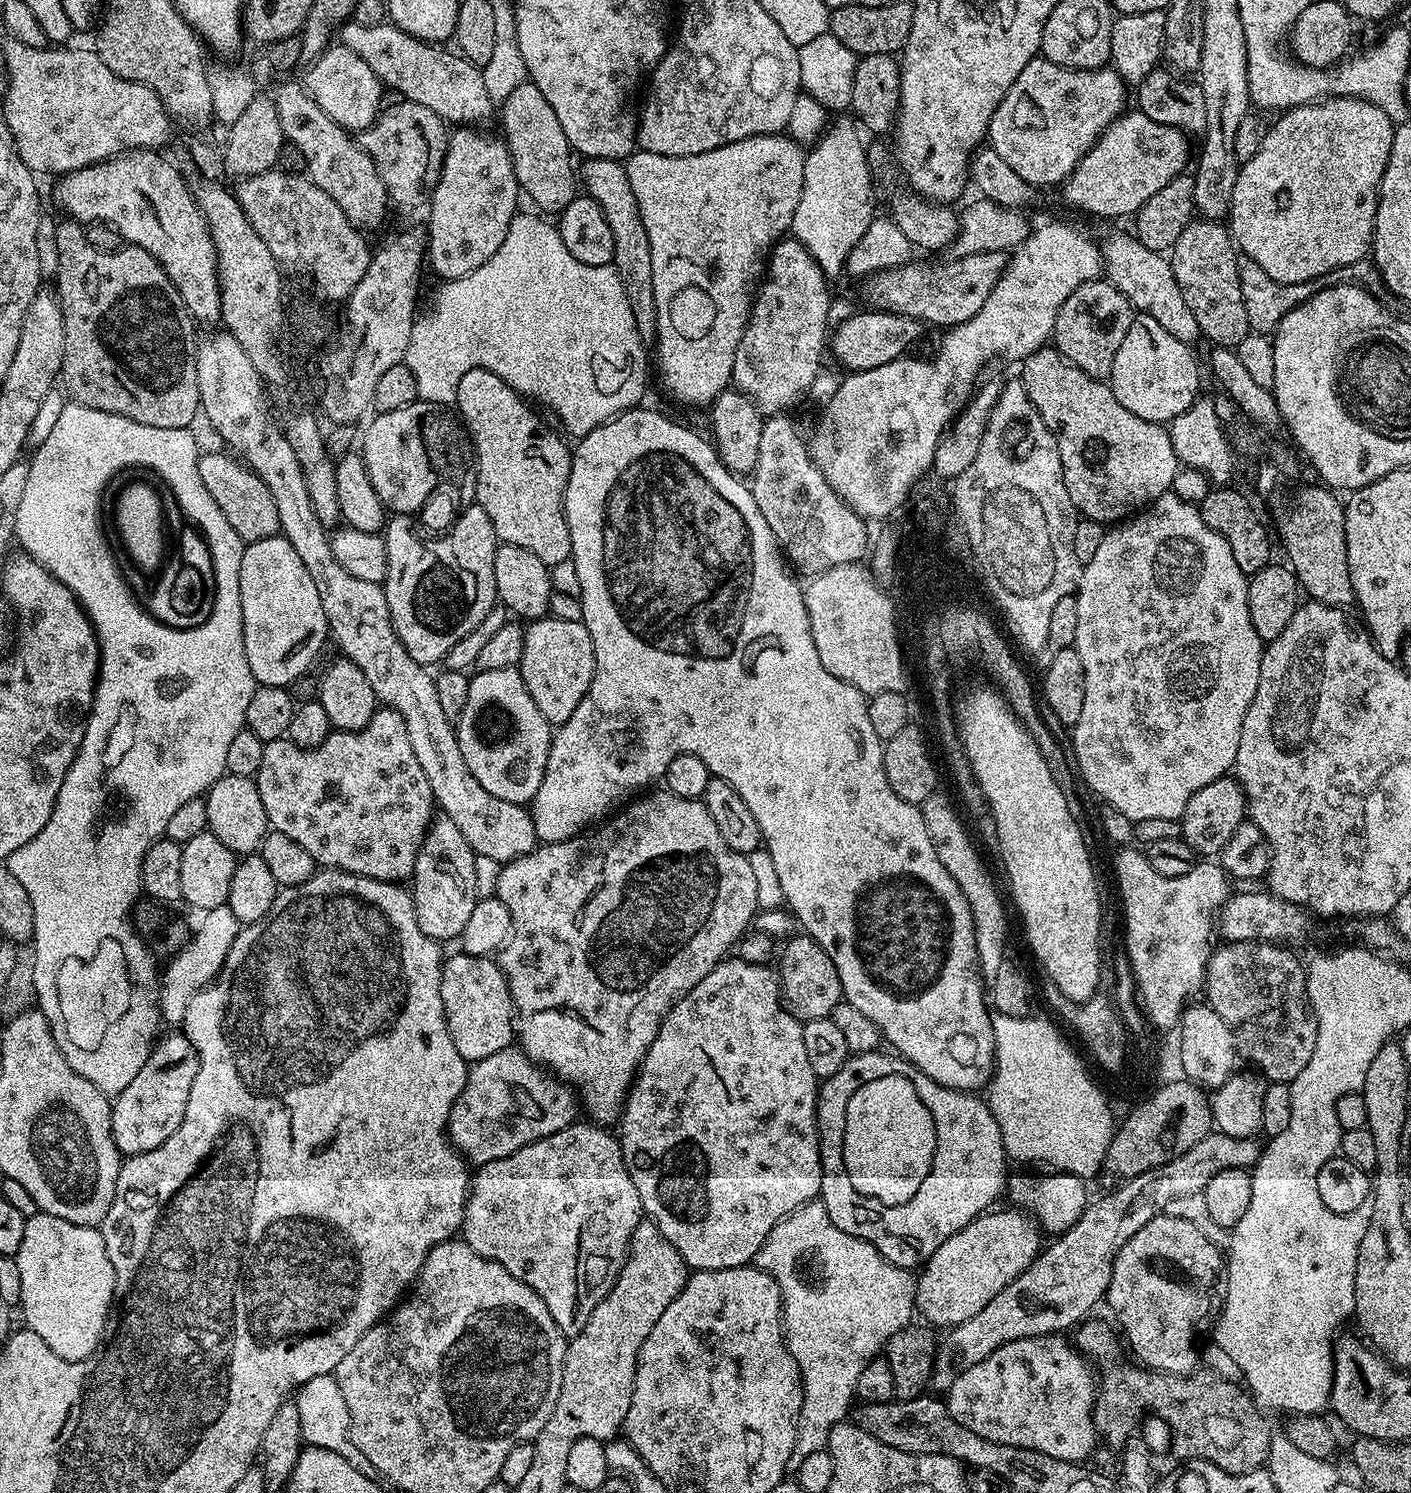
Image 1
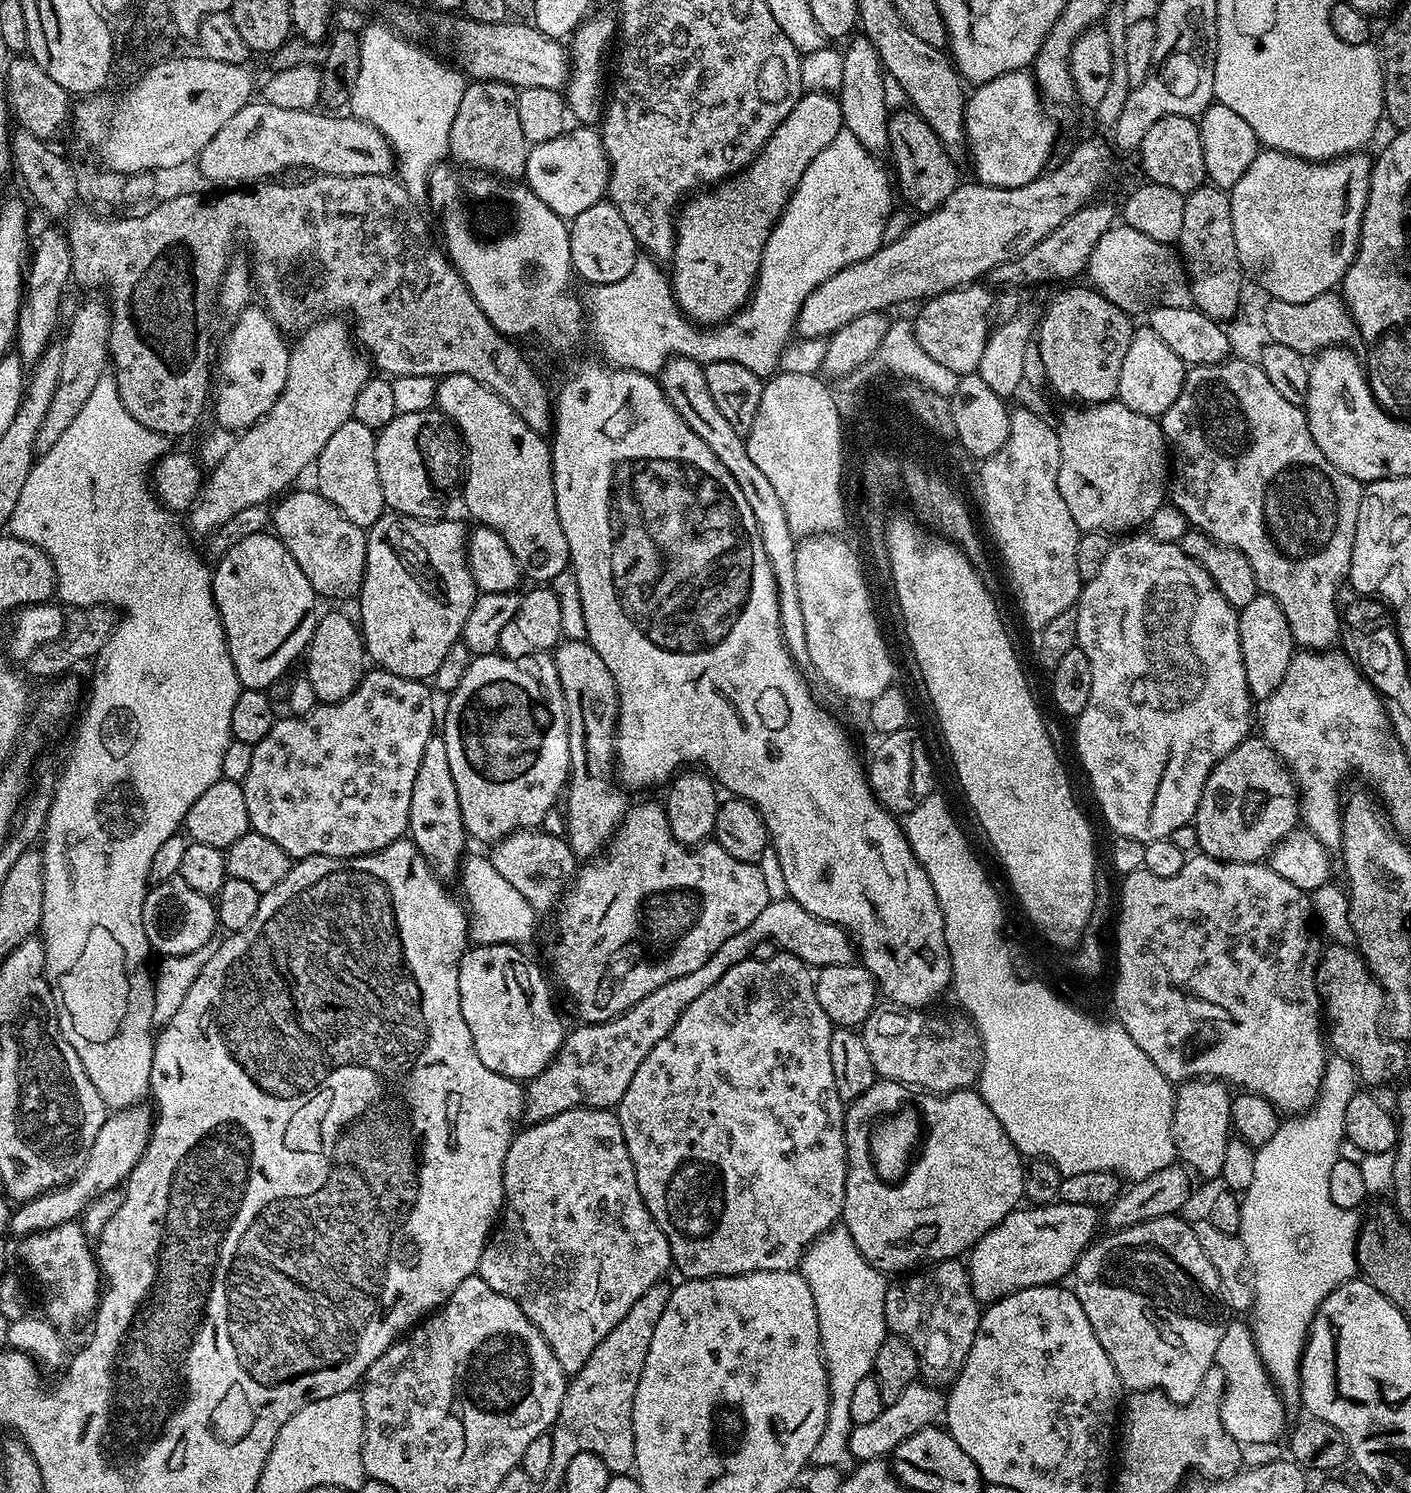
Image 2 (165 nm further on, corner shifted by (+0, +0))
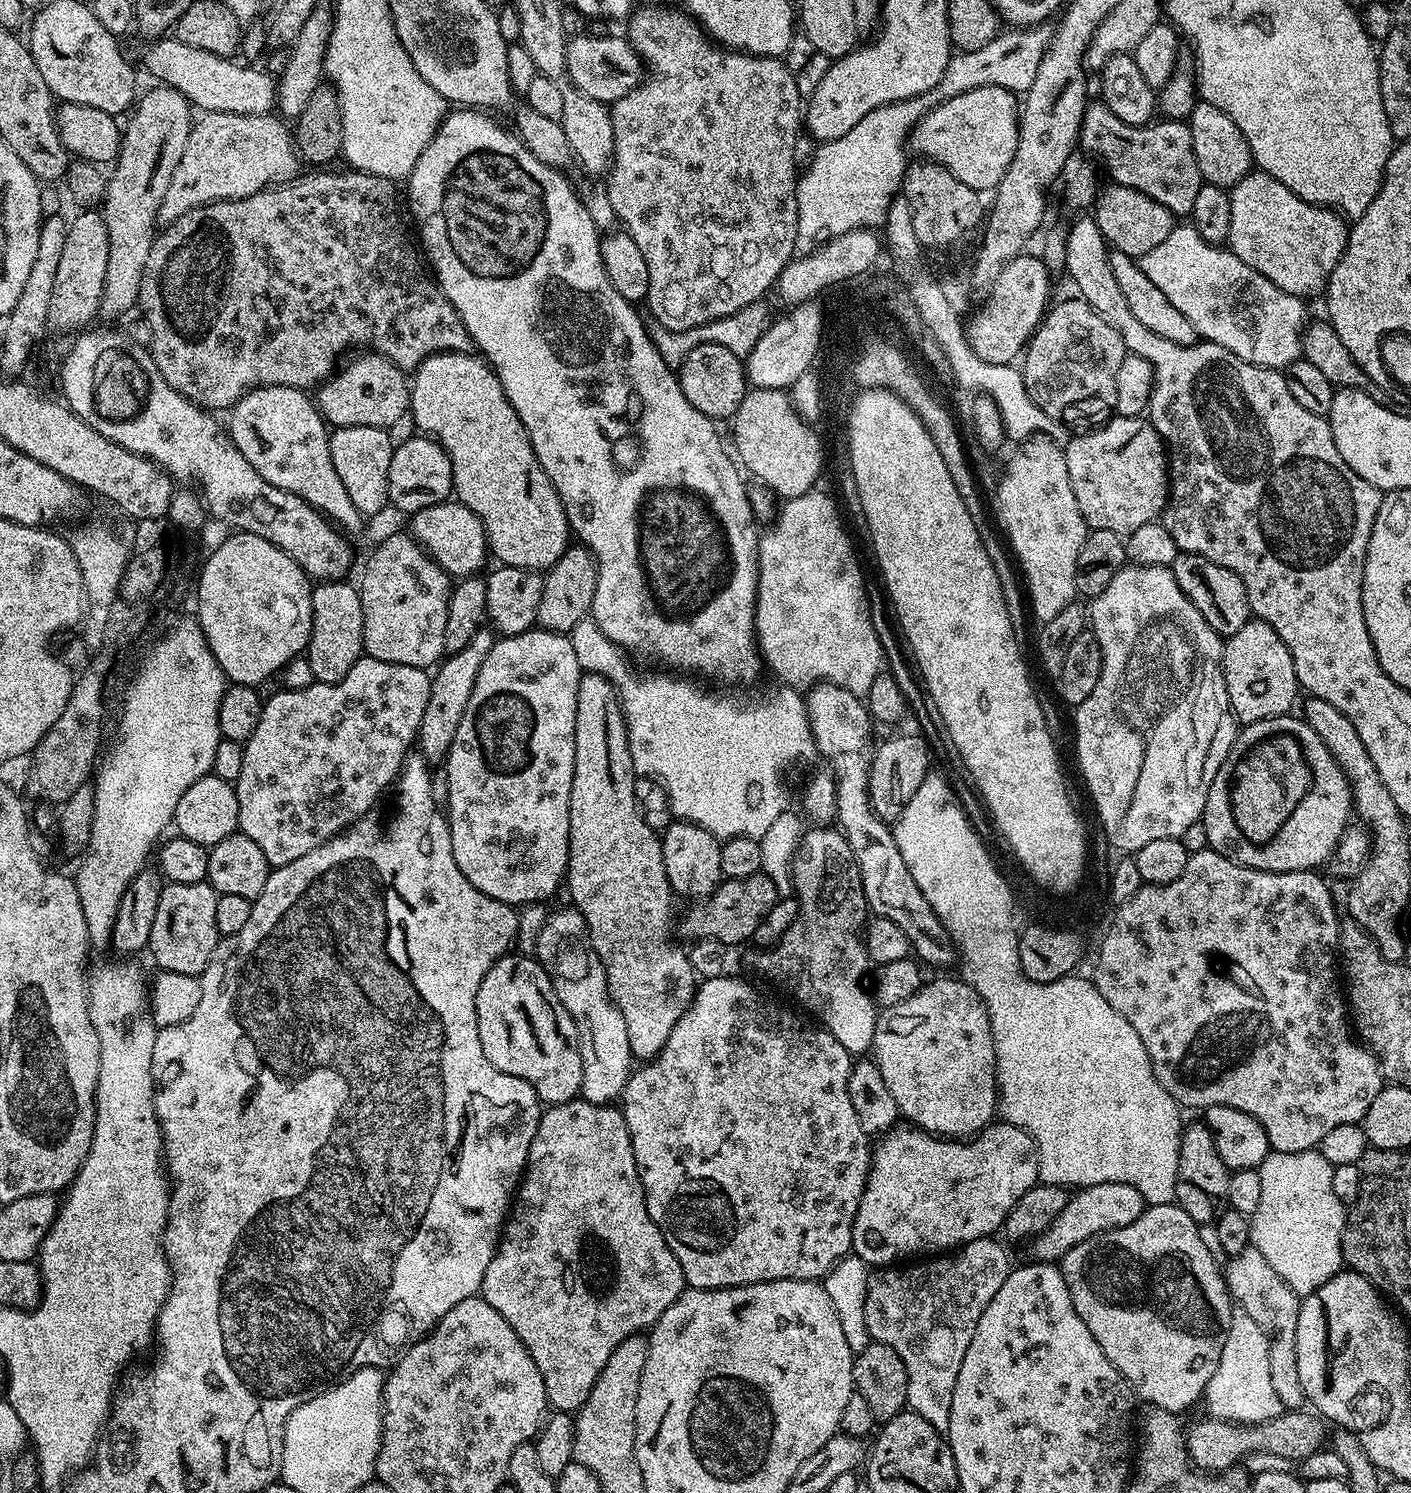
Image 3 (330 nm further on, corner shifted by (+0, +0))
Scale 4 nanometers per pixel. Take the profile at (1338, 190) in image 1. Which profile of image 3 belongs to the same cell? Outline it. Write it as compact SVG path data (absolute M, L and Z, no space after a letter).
M1253 170L1230 189L1227 247L1246 266L1286 290L1286 294L1309 298L1327 289L1330 274L1344 253L1348 230L1349 225L1339 211L1308 203L1269 172Z

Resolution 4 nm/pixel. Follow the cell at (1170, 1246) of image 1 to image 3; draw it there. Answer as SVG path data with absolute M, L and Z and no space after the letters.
M1175 1202L1148 1204L1144 1213L1134 1222L1130 1222L1130 1226L1100 1232L1097 1236L1086 1238L1086 1242L1078 1242L1078 1246L1070 1249L1058 1264L1061 1274L1064 1275L1066 1286L1070 1290L1074 1310L1078 1310L1078 1318L1082 1318L1082 1322L1086 1322L1086 1330L1090 1330L1090 1334L1094 1334L1094 1342L1098 1342L1098 1346L1102 1346L1102 1354L1106 1354L1106 1358L1110 1358L1110 1362L1114 1362L1114 1366L1120 1371L1122 1378L1126 1378L1126 1382L1132 1385L1133 1393L1139 1399L1141 1396L1152 1408L1170 1410L1177 1414L1184 1414L1184 1411L1196 1399L1199 1401L1207 1389L1210 1378L1213 1378L1219 1359L1222 1358L1222 1348L1225 1345L1227 1331L1230 1330L1231 1308L1234 1303L1228 1294L1228 1288L1224 1285L1221 1265L1219 1263L1216 1265L1216 1260L1212 1257L1215 1256L1213 1249L1208 1248L1206 1242L1202 1242L1201 1231L1201 1225L1193 1222L1190 1214L1186 1214L1186 1210L1182 1210L1179 1204Z

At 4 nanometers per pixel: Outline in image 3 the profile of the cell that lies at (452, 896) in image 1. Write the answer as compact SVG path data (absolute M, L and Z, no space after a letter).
M482 626L474 634L474 638L470 638L470 642L462 646L462 650L445 655L439 661L435 671L431 673L430 698L426 702L426 710L422 710L418 737L419 755L423 756L429 765L436 766L439 760L441 763L447 757L450 746L454 742L454 734L458 730L458 722L462 722L466 702L470 700L470 690L474 688L478 670L482 662L486 660L486 654L490 654L493 643L493 633L487 627Z

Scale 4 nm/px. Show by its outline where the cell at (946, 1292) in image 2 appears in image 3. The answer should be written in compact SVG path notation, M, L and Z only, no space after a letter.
M983 1236L951 1254L903 1266L884 1266L868 1277L866 1330L869 1337L877 1344L890 1346L902 1358L908 1379L907 1407L926 1418L941 1434L948 1430L958 1370L962 1370L962 1358L966 1358L978 1318L982 1318L982 1310L998 1294L1002 1282L1006 1282L1009 1271L1007 1250L996 1238Z

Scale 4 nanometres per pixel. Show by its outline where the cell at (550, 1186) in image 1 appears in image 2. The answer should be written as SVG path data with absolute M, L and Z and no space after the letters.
M581 1106L552 1116L549 1120L529 1123L527 1126L529 1128L525 1132L517 1131L513 1135L512 1144L504 1159L504 1207L498 1220L498 1227L489 1236L488 1243L484 1246L478 1274L486 1282L486 1286L490 1286L490 1290L498 1290L498 1294L506 1294L506 1298L518 1302L522 1314L526 1314L526 1318L530 1318L530 1322L538 1326L542 1338L546 1338L554 1358L558 1358L558 1366L562 1366L565 1374L574 1374L582 1370L594 1346L610 1330L614 1330L614 1326L618 1326L622 1318L626 1318L630 1306L634 1306L634 1302L638 1302L638 1298L642 1298L642 1294L646 1294L650 1286L661 1283L665 1279L664 1275L667 1274L668 1268L670 1272L673 1267L672 1251L666 1234L662 1234L662 1230L648 1213L646 1202L638 1190L634 1162L630 1158L630 1150L626 1150L626 1138L622 1134L620 1118L615 1111Z

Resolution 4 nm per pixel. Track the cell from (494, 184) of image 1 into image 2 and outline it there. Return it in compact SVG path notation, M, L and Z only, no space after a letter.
M501 80L469 83L458 105L458 114L454 114L454 126L450 126L448 151L457 165L472 170L500 168L501 177L523 177L530 145L522 134L522 122L518 122L517 95L517 89Z

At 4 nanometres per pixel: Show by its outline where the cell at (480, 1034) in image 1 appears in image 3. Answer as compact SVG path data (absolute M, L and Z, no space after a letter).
M517 955L497 958L478 986L478 1042L494 1067L530 1082L545 1105L564 1104L580 1096L584 1077L580 1039L546 970L531 955Z

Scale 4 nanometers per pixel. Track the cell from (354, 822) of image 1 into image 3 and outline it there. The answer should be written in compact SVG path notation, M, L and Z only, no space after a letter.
M361 654L358 662L350 666L350 674L333 684L321 684L314 682L302 690L289 692L283 690L264 702L264 709L258 718L258 726L254 726L254 734L250 734L248 740L243 741L244 757L242 758L242 774L234 781L236 797L238 798L238 818L240 819L239 831L244 833L246 838L252 839L266 854L266 862L273 869L286 866L302 854L310 854L318 846L327 844L333 836L351 828L352 823L363 818L368 811L381 803L380 795L396 783L396 777L404 766L404 757L409 755L411 746L420 735L420 723L422 722L422 710L426 710L426 702L430 698L431 675L425 669L414 666L402 666L394 662L382 662L378 658Z

